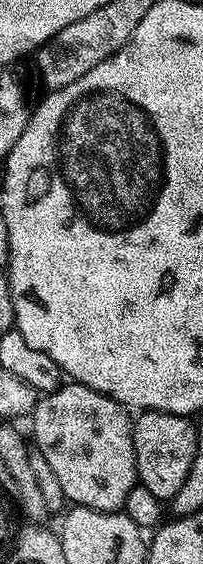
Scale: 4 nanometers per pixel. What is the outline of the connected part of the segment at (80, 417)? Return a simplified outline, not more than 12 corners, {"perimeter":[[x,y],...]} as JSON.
{"perimeter":[[70,380],[39,397],[33,445],[67,503],[125,507],[132,414]]}

